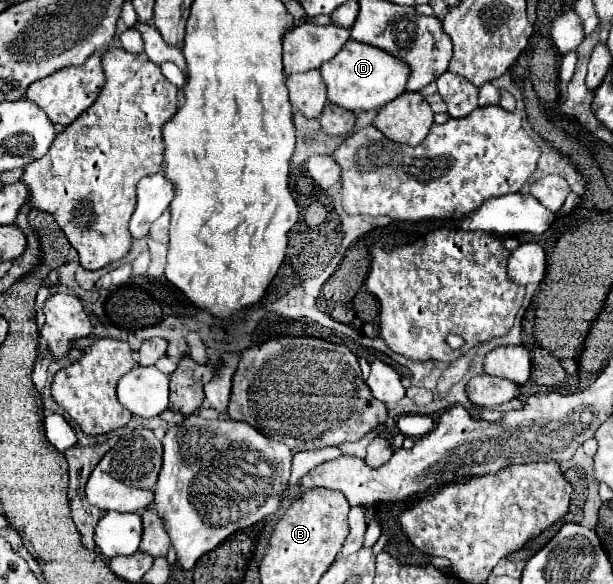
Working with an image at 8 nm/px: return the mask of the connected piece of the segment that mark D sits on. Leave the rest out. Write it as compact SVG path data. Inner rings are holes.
M349 39L343 45L343 49L337 53L337 57L333 57L333 61L327 61L325 65L321 65L319 71L327 87L327 101L343 109L349 109L353 113L377 109L393 101L405 91L405 83L409 79L409 69L405 63L397 61L395 57L391 57L389 53L377 47L371 47L353 39Z

